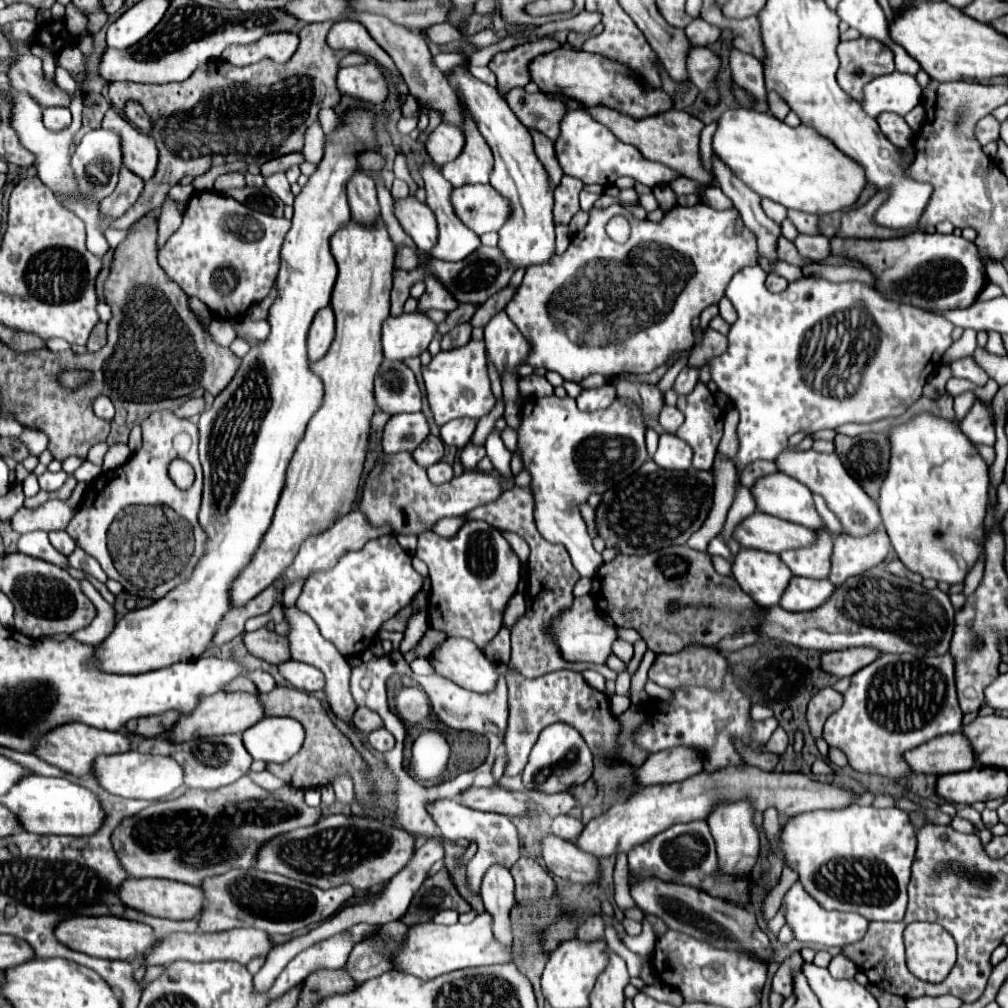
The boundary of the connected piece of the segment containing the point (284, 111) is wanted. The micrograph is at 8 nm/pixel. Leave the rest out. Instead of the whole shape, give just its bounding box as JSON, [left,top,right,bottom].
[109,20,348,230]

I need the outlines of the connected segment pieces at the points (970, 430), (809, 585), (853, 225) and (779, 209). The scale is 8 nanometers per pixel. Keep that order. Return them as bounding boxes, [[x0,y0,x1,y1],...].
[[959,400,995,446],[779,576,835,612],[837,192,903,238],[761,198,787,224]]

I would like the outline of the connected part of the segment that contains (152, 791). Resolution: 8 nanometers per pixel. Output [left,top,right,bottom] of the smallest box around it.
[93,750,183,800]

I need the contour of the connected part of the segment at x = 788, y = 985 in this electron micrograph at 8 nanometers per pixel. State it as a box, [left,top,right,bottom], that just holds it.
[773,952,803,998]

